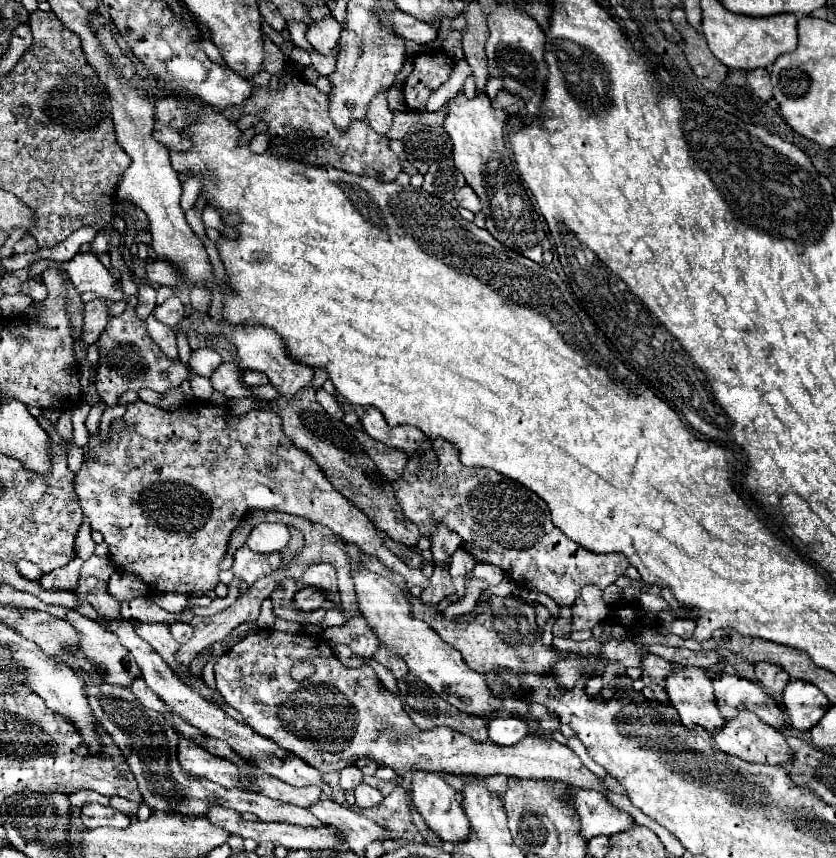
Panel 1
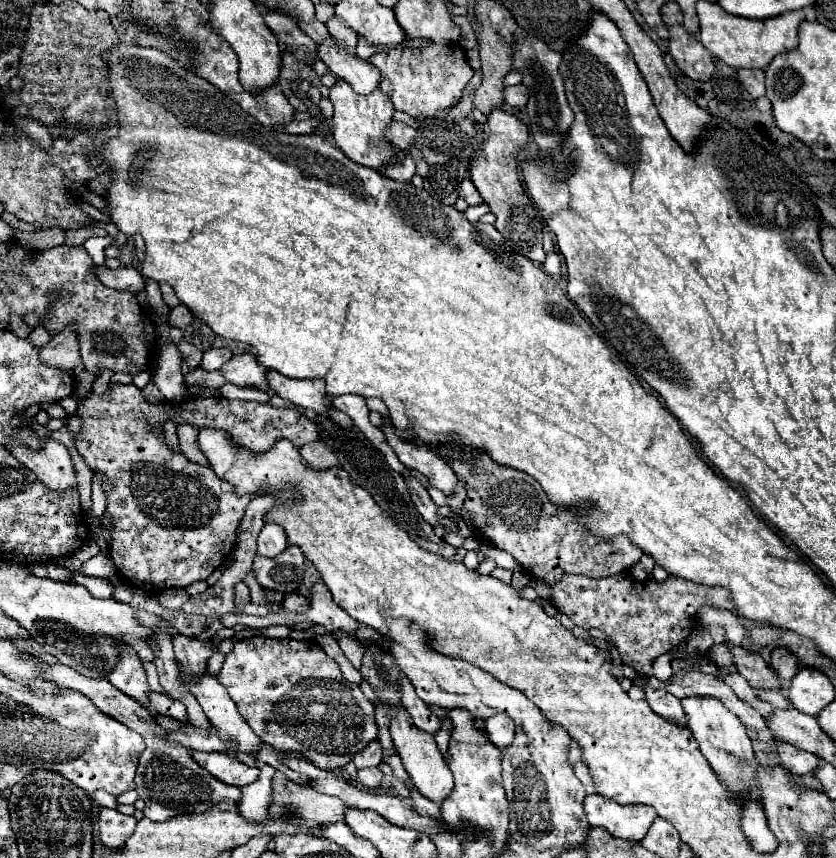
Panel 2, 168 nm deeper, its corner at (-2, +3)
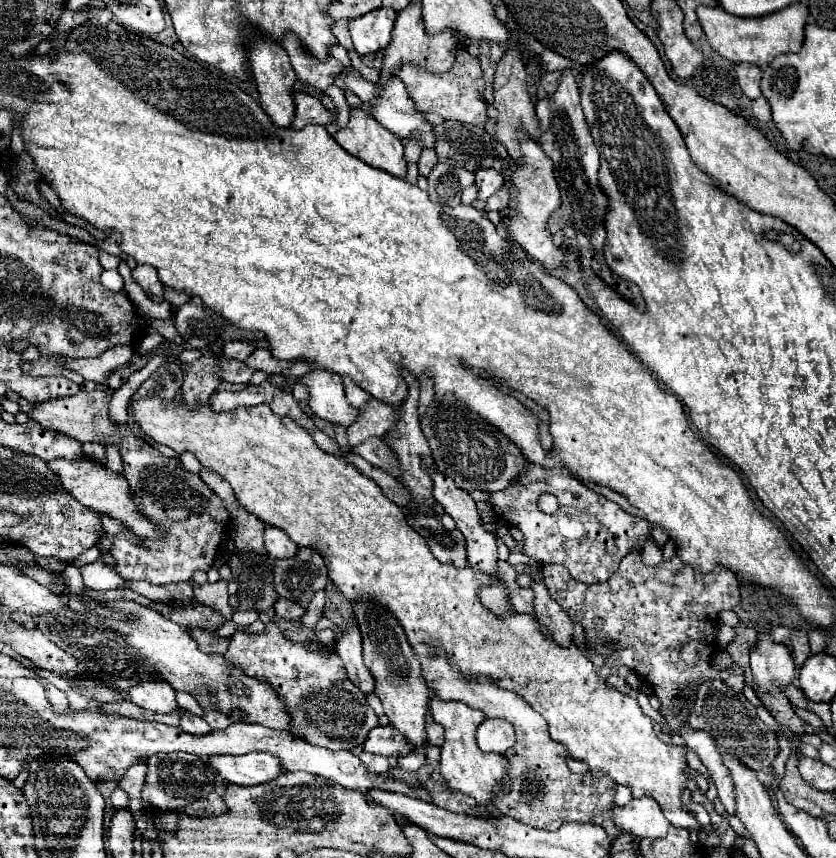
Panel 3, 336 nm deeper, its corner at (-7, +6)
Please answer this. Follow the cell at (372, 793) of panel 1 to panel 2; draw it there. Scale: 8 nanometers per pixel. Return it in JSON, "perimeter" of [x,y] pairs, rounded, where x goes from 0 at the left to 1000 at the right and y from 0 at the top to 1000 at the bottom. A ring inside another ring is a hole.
{"perimeter":[[[452,894],[428,896],[428,910],[438,920],[450,920],[455,915],[455,908],[457,908],[457,899]]]}

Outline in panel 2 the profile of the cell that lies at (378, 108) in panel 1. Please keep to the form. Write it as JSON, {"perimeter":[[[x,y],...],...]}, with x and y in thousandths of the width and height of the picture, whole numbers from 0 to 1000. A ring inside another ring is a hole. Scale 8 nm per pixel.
{"perimeter":[[[469,141],[467,148],[462,150],[462,160],[481,176],[481,178],[488,178],[488,174],[495,169],[495,160],[498,160],[498,150],[483,146],[483,143],[476,143],[476,141]]]}

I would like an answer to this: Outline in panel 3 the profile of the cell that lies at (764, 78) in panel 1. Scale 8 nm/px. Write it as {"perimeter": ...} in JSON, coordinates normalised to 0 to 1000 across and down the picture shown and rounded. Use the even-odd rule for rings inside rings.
{"perimeter":[[[889,72],[889,75],[882,75],[879,82],[882,82],[882,93],[884,93],[886,105],[898,117],[908,114],[910,112],[910,103],[908,103],[908,98],[910,98],[910,82],[908,82],[908,77]]]}

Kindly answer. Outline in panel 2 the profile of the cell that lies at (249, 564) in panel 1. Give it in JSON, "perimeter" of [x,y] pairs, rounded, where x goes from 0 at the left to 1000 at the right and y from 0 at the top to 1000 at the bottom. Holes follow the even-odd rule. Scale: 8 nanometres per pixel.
{"perimeter":[[[347,635],[328,652],[309,647],[304,652],[304,670],[318,686],[328,686],[340,693],[354,691],[364,675],[364,645],[359,638]]]}

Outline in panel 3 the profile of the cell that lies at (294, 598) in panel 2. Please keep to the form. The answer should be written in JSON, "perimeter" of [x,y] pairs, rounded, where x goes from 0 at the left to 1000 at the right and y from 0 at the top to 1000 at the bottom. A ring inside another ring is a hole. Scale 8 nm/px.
{"perimeter":[[[334,697],[331,704],[329,704],[329,713],[331,713],[336,720],[343,720],[343,723],[358,723],[358,720],[365,716],[365,709],[358,706],[355,702]]]}

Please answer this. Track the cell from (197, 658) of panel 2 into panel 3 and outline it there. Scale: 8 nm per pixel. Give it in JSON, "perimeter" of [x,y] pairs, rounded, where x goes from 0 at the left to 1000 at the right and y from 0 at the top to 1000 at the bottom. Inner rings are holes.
{"perimeter":[[[243,828],[243,839],[252,846],[252,848],[269,848],[276,844],[276,839],[260,828]]]}

